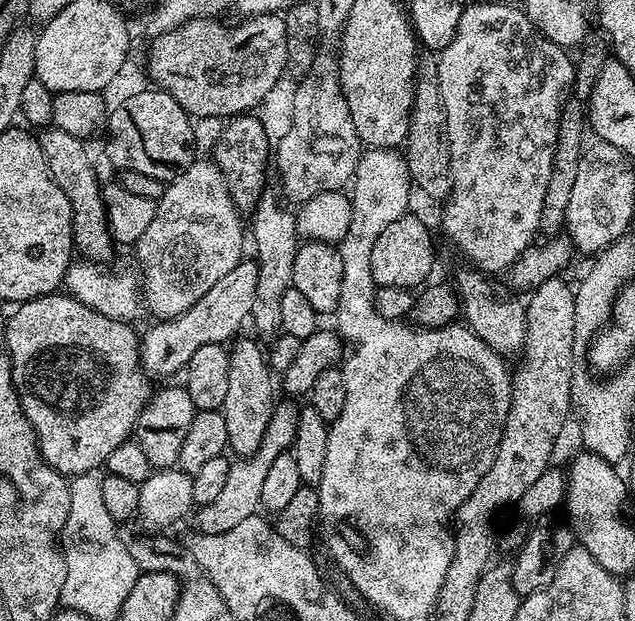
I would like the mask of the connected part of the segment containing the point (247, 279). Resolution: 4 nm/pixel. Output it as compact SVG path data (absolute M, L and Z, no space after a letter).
M258 261L239 262L237 268L221 276L221 280L217 280L217 284L213 284L213 288L209 288L209 292L205 292L205 296L201 296L197 304L193 304L193 308L175 318L156 321L156 326L149 327L147 335L144 333L139 343L139 364L143 366L143 373L152 379L167 378L178 370L179 373L186 371L189 360L193 360L193 352L197 352L197 348L214 342L230 343L240 333L238 330L242 328L243 322L245 326L251 317L258 271Z

